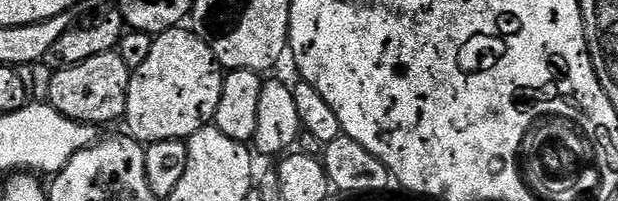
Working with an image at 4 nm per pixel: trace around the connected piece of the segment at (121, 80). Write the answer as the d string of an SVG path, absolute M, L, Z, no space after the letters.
M116 50L99 53L95 57L87 57L87 61L79 61L79 65L54 71L47 101L59 109L59 113L76 123L102 125L113 123L116 119L118 122L125 118L130 74L131 68Z

